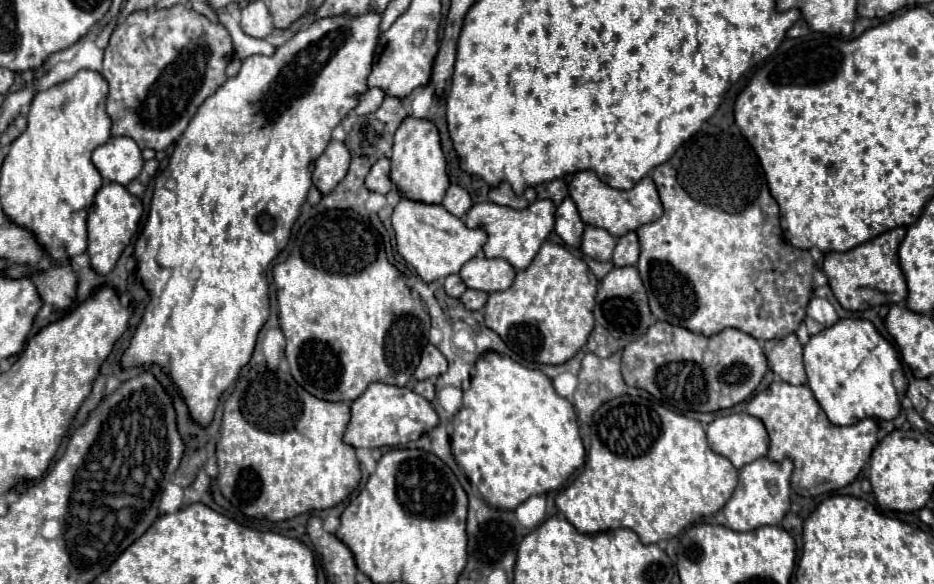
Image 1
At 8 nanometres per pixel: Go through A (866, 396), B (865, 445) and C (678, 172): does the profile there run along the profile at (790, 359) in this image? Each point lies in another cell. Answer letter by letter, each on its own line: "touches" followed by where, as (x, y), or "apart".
A: touches (803, 365)
B: touches (790, 383)
C: touches (778, 338)

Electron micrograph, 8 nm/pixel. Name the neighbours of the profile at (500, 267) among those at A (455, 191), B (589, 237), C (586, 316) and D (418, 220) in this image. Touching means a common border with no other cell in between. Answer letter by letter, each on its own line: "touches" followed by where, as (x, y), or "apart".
A: apart
B: apart
C: touches (505, 288)
D: touches (468, 261)

